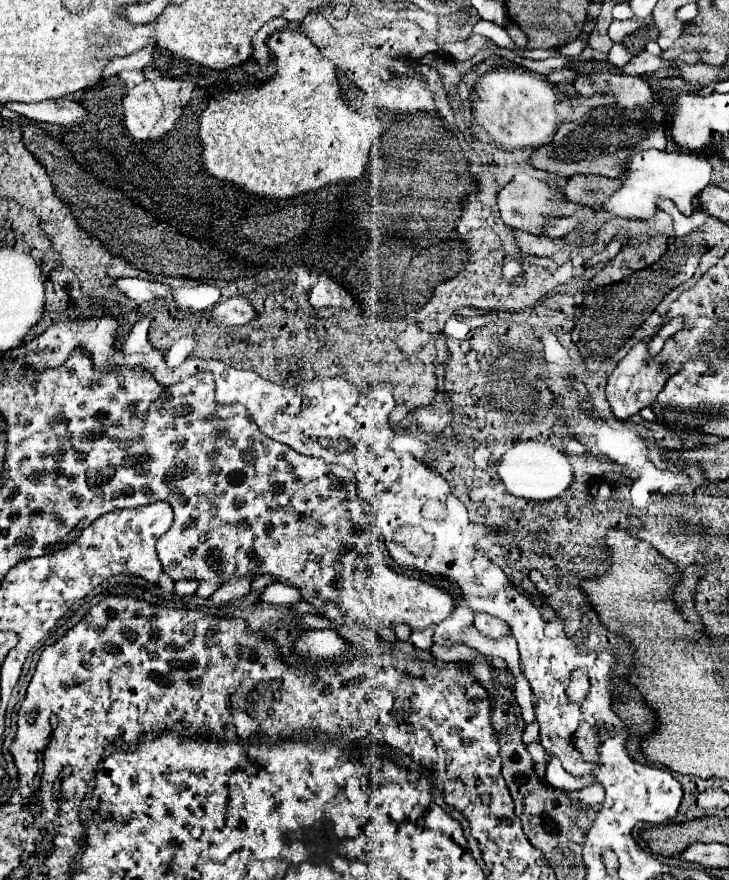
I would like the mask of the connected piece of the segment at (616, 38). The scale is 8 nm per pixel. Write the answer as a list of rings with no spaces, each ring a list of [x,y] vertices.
[[[649,16],[647,20],[643,20],[643,22],[633,22],[633,20],[625,20],[625,22],[613,22],[611,26],[609,26],[609,38],[613,40],[613,42],[623,42],[623,38],[625,36],[629,36],[629,34],[633,34],[635,30],[639,30],[641,26],[645,26],[645,24],[651,24],[653,22],[653,18]]]

